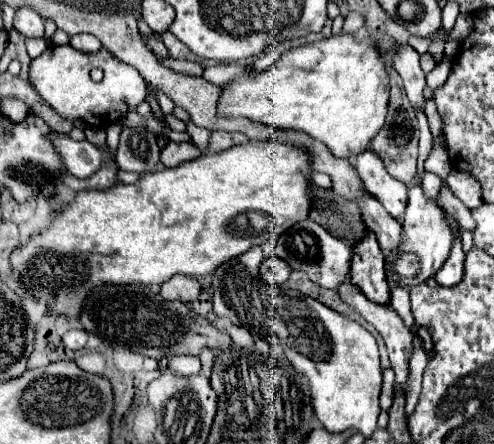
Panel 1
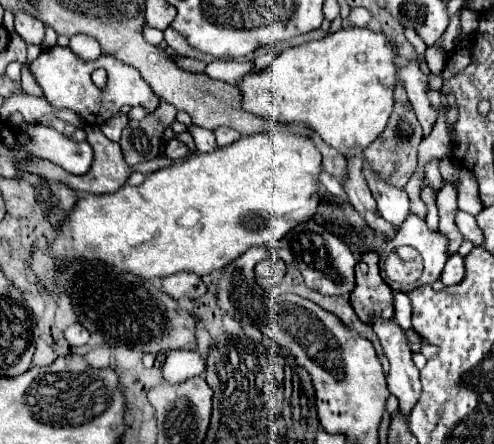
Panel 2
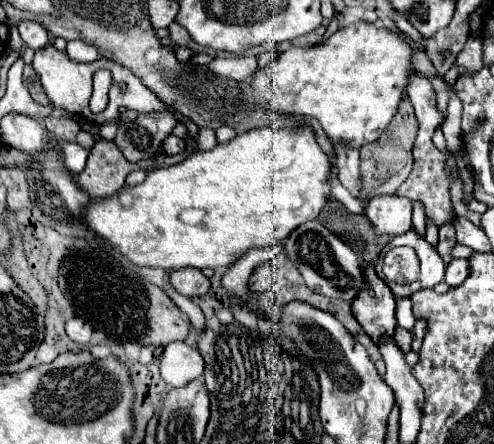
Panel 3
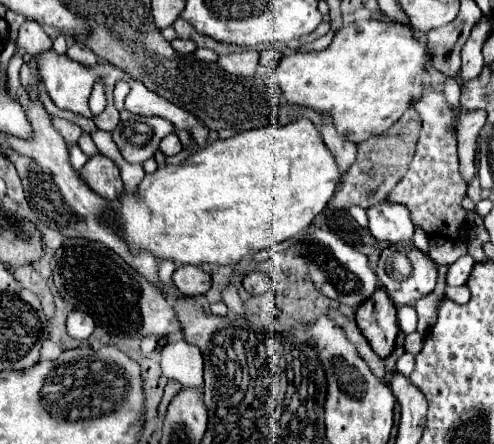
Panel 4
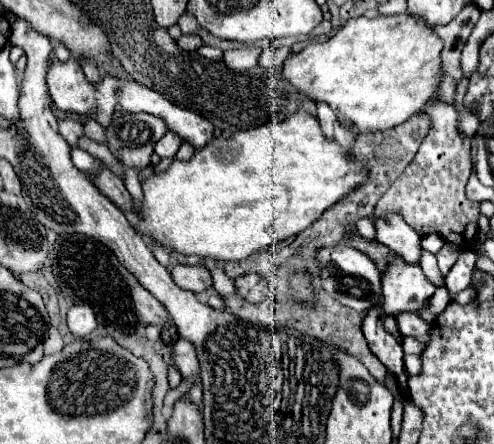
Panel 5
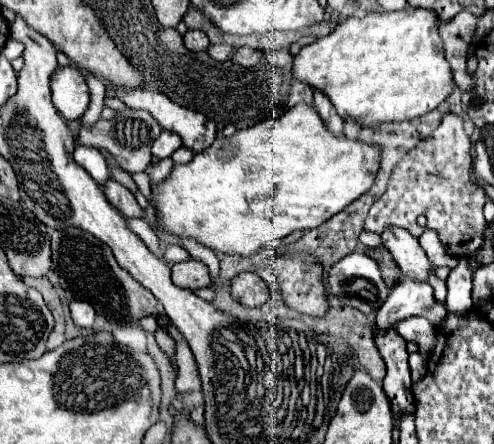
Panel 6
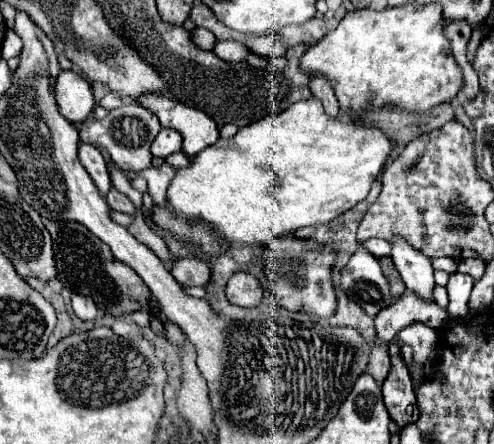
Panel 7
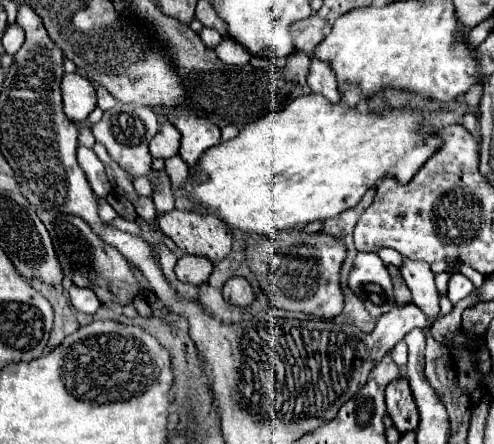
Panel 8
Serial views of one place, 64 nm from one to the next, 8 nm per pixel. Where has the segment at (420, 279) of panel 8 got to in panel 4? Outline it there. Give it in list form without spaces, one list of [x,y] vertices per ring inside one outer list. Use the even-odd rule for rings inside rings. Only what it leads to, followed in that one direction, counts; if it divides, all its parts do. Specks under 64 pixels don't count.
[[[378,204],[378,208],[368,210],[370,218],[370,234],[376,240],[384,240],[390,244],[414,244],[414,224],[408,220],[408,208],[400,208],[400,204]]]

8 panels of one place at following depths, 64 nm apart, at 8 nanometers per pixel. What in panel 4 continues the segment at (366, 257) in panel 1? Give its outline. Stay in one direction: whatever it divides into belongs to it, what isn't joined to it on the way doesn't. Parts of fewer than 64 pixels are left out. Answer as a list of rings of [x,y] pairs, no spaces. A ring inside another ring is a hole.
[[[376,290],[372,300],[366,300],[366,304],[358,308],[356,322],[362,336],[380,358],[388,358],[394,352],[400,328],[396,322],[396,308],[388,304],[388,294],[384,290]]]

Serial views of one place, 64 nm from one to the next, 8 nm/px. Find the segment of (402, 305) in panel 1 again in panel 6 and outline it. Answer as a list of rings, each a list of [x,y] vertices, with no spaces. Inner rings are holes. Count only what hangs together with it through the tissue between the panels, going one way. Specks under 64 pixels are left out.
[[[410,318],[404,320],[396,326],[396,332],[406,340],[406,342],[414,342],[418,346],[420,356],[426,360],[428,352],[432,350],[432,346],[436,344],[436,328],[424,320],[424,318]]]

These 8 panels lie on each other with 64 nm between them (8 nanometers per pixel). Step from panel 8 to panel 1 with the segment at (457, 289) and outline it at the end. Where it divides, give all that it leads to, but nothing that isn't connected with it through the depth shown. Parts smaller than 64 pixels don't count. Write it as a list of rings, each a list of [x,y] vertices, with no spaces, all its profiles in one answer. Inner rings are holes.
[[[458,236],[452,244],[452,252],[444,268],[440,268],[440,272],[436,274],[436,282],[440,286],[456,286],[462,280],[462,276],[464,276],[464,252],[460,244],[460,236]]]

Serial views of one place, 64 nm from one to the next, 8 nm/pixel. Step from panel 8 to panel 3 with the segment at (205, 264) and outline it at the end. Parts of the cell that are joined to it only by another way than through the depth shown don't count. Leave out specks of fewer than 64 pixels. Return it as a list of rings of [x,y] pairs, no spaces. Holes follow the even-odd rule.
[[[182,268],[182,270],[174,270],[170,274],[170,282],[172,286],[188,296],[188,298],[196,298],[196,296],[204,296],[210,290],[210,280],[202,274],[202,270],[196,268]]]

